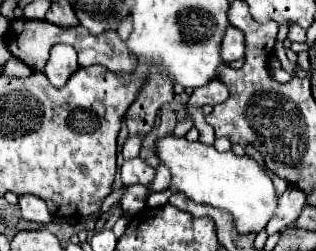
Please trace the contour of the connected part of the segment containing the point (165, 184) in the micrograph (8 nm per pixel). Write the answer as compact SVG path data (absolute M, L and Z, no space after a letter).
M159 166L159 168L157 168L157 176L155 176L155 180L151 182L151 190L153 190L153 192L167 190L167 188L169 188L169 182L171 182L169 170L167 170L165 166Z

